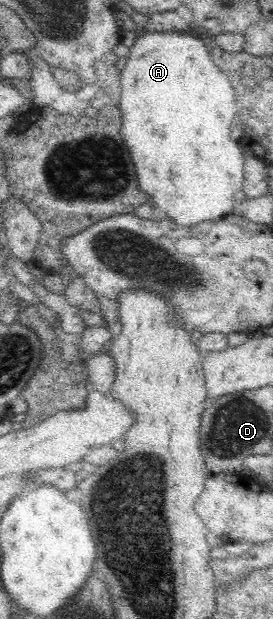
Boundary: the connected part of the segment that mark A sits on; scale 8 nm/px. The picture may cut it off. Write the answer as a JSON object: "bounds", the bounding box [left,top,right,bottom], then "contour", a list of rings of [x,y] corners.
{"bounds":[120,31,246,226],"contour":[[[143,31],[130,48],[120,79],[122,138],[129,148],[139,189],[153,208],[163,210],[178,226],[227,218],[234,212],[235,193],[244,185],[246,155],[239,147],[240,140],[231,139],[232,122],[238,114],[234,88],[213,62],[208,40],[189,31]]]}

